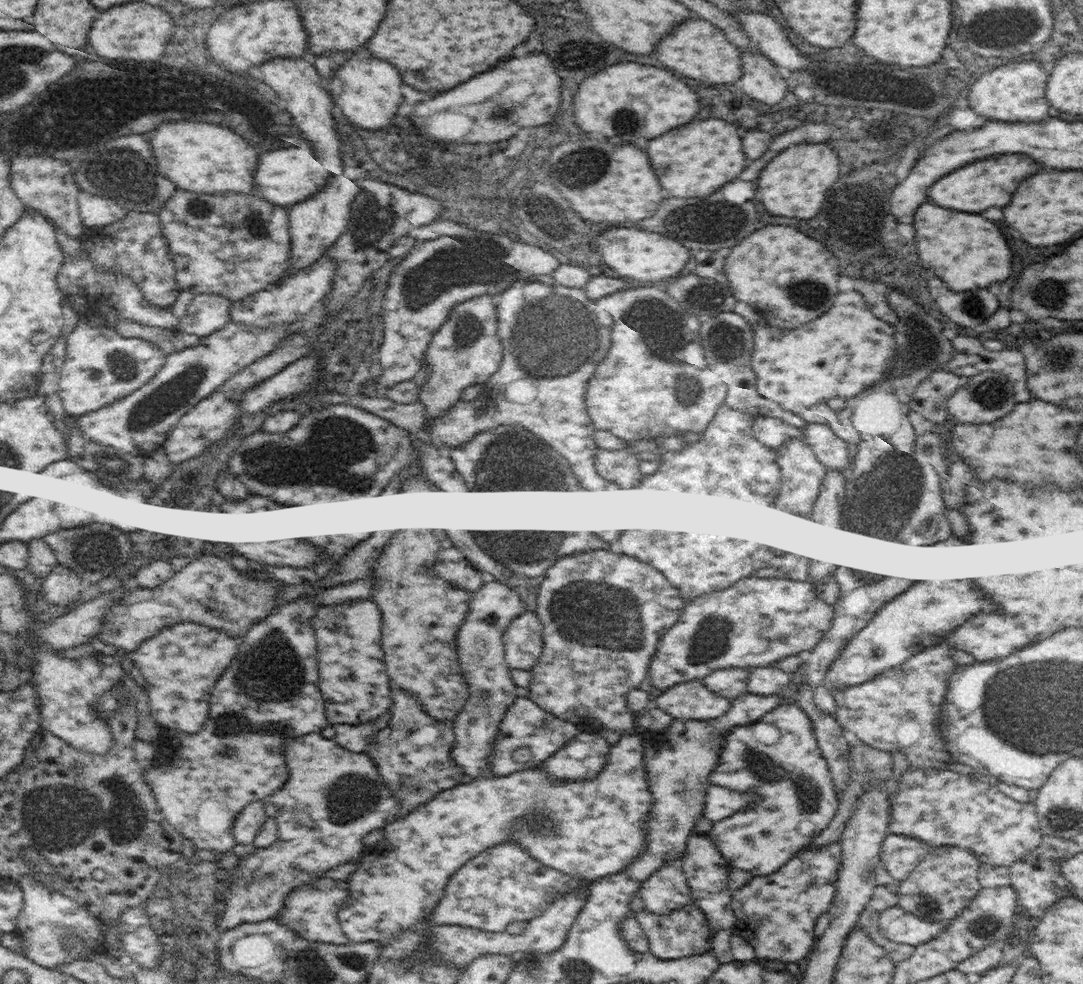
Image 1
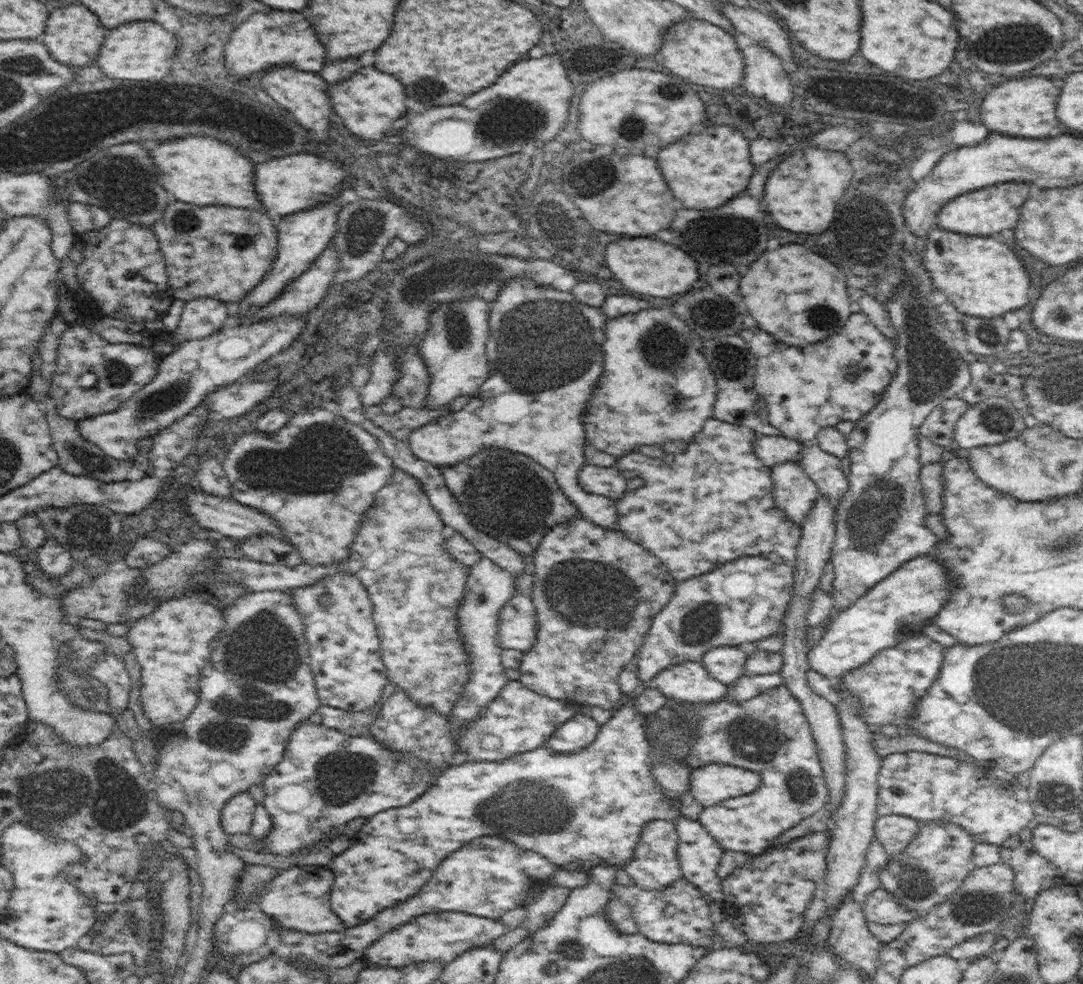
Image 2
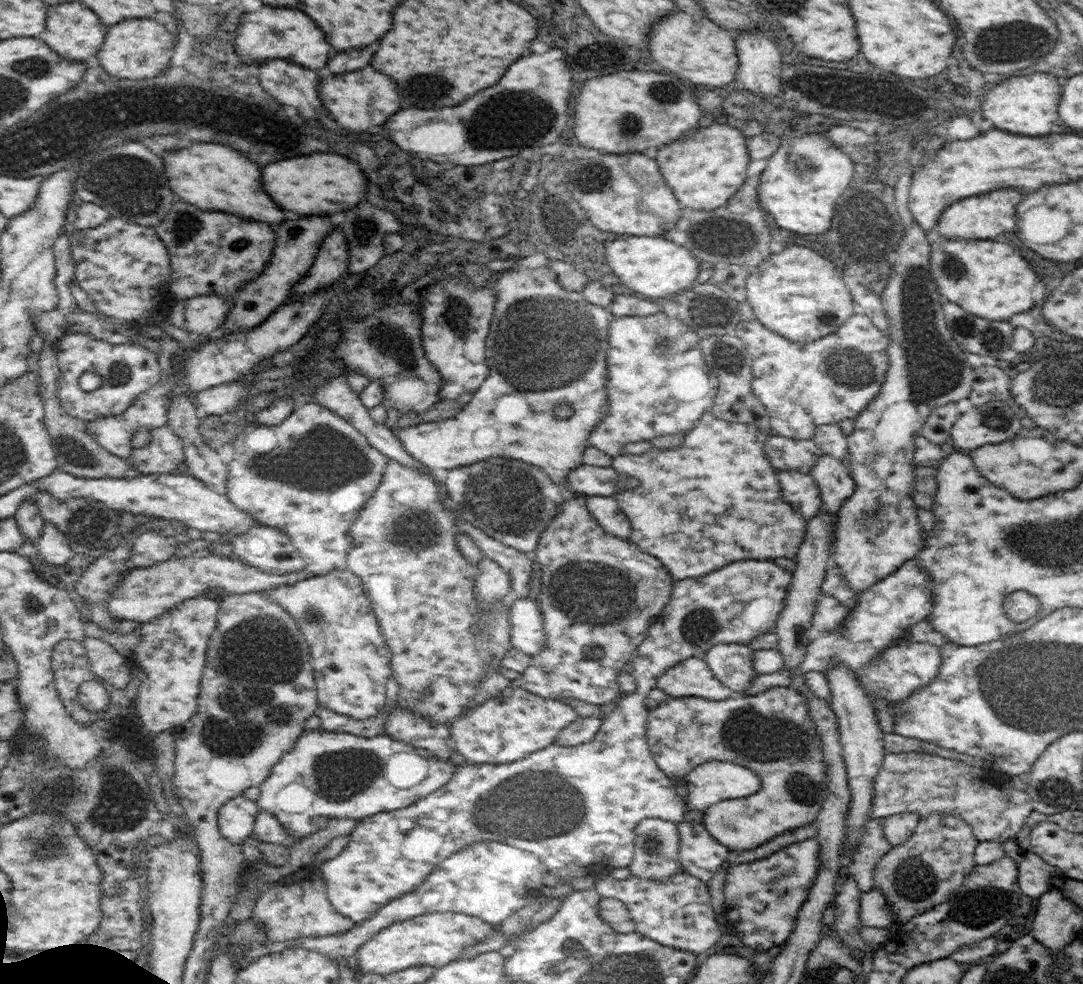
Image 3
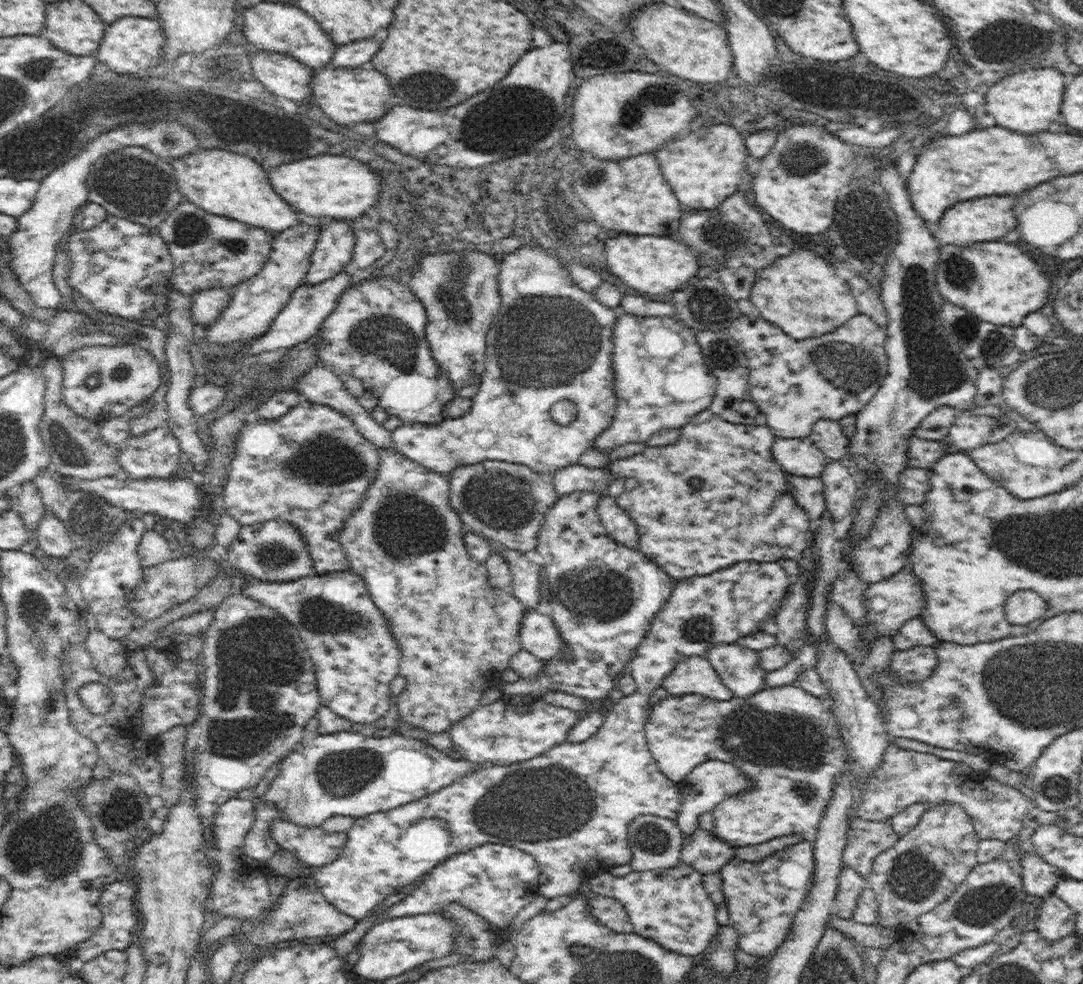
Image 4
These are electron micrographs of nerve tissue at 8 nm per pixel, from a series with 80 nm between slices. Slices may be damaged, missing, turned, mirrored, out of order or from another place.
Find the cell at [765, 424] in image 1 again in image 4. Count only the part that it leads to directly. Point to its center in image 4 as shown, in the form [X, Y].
[798, 457]

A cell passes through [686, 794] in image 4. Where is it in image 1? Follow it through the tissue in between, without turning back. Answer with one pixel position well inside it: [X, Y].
[722, 803]

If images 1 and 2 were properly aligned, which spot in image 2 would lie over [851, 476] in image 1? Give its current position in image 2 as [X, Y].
[840, 490]

